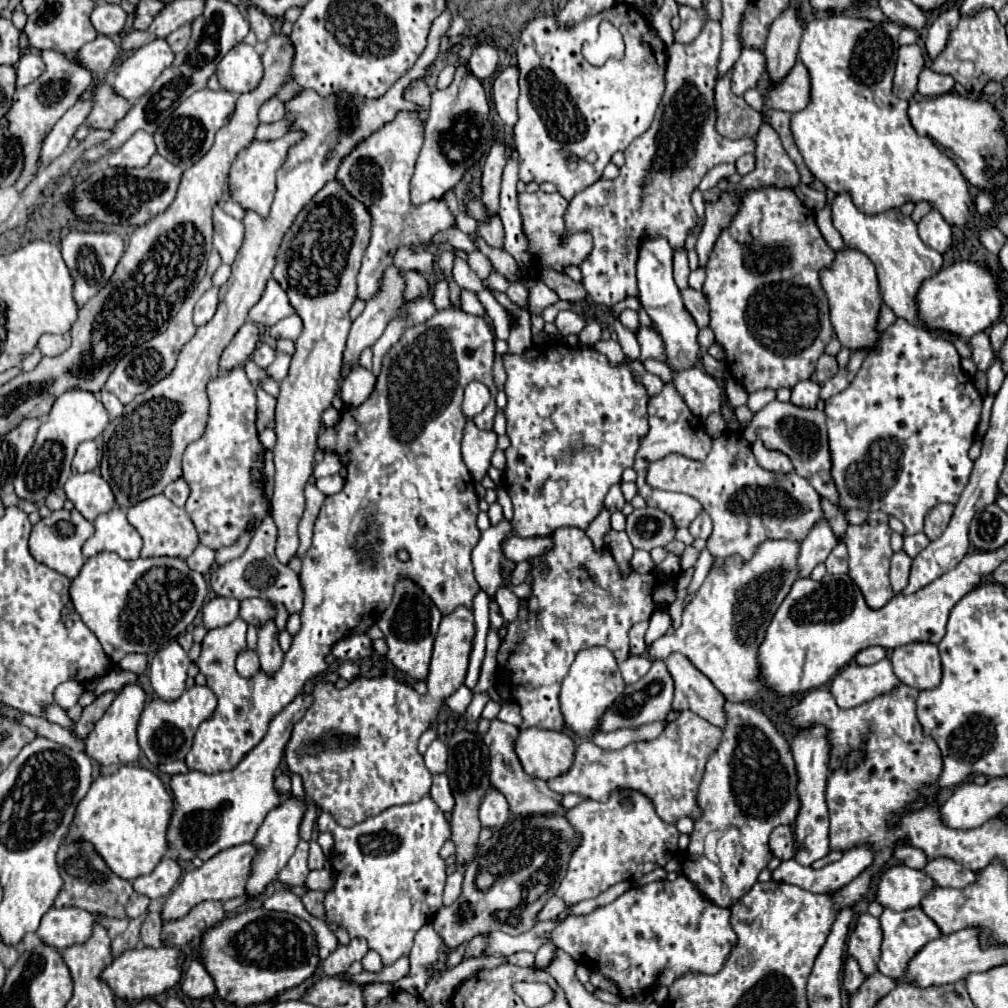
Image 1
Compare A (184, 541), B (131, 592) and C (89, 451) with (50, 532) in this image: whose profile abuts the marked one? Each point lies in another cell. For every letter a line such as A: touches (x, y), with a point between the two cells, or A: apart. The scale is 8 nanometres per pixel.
A: apart
B: touches (79, 570)
C: apart

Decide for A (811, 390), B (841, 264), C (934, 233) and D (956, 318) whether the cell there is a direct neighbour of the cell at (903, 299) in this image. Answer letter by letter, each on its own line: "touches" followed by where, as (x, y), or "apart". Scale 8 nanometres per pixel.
A: apart
B: touches (874, 268)
C: touches (925, 242)
D: touches (915, 295)

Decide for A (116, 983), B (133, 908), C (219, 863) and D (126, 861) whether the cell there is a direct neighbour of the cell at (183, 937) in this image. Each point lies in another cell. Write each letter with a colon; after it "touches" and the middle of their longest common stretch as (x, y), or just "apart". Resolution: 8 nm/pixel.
A: touches (170, 945)
B: apart
C: touches (193, 907)
D: apart

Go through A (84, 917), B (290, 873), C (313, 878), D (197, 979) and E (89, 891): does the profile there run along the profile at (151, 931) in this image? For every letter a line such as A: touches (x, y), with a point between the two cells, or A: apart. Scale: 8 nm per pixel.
A: apart
B: apart
C: apart
D: apart
E: apart

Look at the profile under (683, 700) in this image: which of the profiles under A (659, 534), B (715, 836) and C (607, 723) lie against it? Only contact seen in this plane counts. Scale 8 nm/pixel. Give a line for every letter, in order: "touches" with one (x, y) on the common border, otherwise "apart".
A: apart
B: touches (723, 713)
C: touches (673, 682)

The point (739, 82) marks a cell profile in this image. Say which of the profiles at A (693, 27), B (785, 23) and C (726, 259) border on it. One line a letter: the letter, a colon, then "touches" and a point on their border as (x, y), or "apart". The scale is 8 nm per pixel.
A: apart
B: touches (764, 58)
C: apart

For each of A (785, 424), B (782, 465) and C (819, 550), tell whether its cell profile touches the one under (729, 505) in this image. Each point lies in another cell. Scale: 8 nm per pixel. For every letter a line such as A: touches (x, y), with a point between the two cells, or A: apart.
A: touches (808, 482)
B: touches (763, 467)
C: touches (811, 527)

